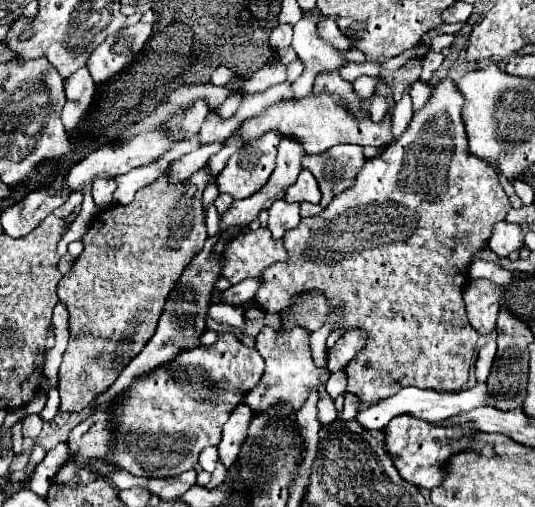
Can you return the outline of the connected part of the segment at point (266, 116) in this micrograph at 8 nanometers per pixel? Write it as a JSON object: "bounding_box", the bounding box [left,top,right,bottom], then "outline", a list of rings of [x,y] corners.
{"bounding_box":[241,93,395,153],"outline":[[[311,93],[301,99],[279,101],[271,107],[267,107],[261,115],[247,119],[241,125],[241,135],[243,135],[243,141],[249,141],[249,139],[263,135],[269,129],[279,129],[281,135],[299,139],[307,153],[323,153],[339,143],[375,145],[375,147],[391,145],[395,141],[393,131],[391,131],[393,129],[393,113],[387,113],[387,119],[383,119],[383,123],[375,123],[371,119],[371,99],[361,99],[361,103],[363,103],[363,115],[353,115],[351,111],[347,111],[347,105],[335,95]]]}

